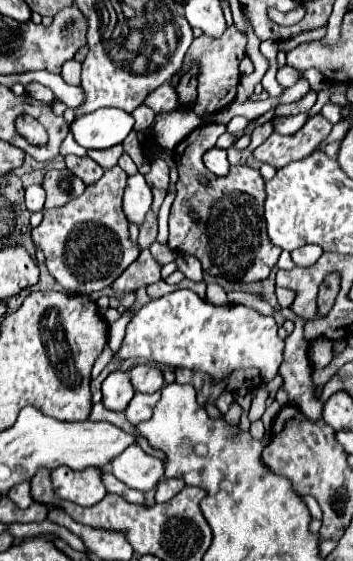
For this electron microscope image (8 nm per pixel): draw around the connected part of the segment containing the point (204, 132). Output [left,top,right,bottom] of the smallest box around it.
[169,123,281,283]

